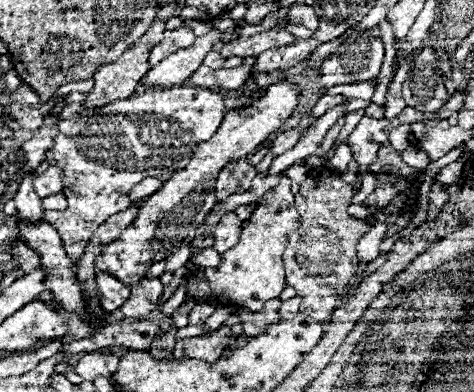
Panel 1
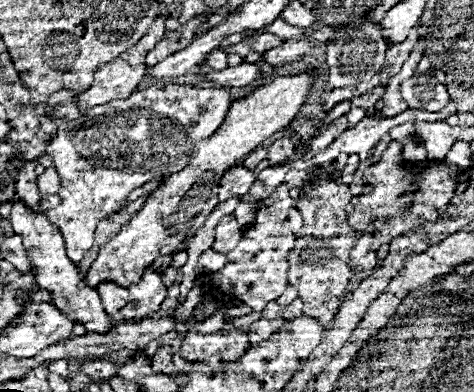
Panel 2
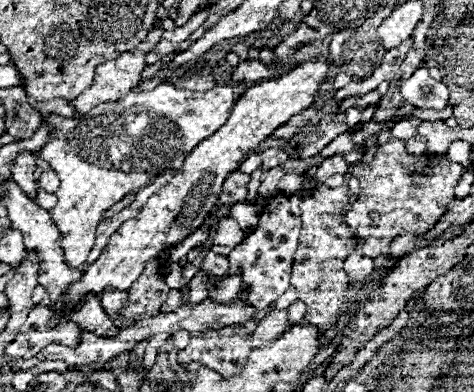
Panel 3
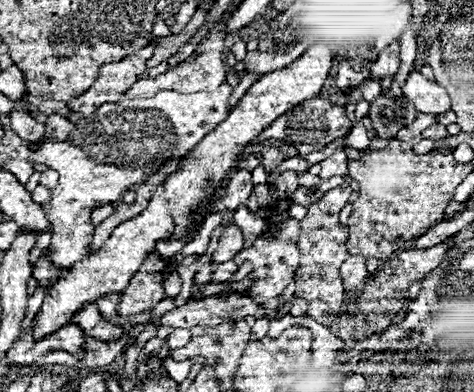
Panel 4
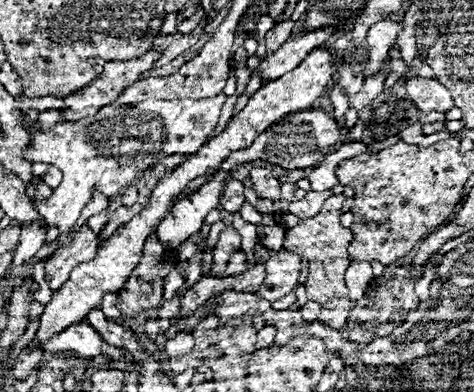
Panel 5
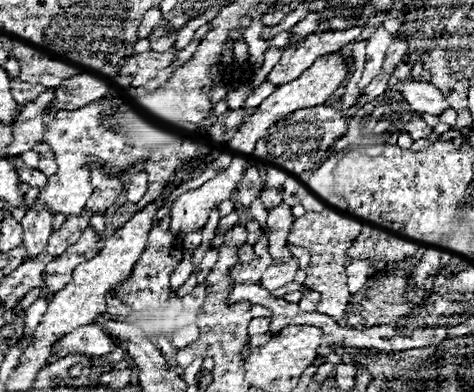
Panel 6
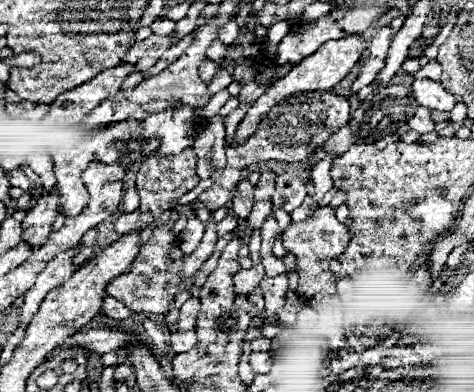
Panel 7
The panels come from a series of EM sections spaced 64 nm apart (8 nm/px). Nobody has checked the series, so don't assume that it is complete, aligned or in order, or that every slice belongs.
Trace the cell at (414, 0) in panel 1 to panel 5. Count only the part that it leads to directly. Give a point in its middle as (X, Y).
(383, 34)

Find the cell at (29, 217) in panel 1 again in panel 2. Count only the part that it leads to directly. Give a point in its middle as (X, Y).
(27, 179)

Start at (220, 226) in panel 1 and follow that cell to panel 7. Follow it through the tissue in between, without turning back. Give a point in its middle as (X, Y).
(209, 372)

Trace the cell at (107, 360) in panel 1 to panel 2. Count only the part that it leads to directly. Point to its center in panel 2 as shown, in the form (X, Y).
(99, 370)

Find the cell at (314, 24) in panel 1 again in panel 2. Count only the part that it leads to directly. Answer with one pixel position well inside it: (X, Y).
(295, 14)

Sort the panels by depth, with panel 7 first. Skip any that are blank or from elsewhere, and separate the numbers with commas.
7, 6, 5, 4, 3, 2, 1

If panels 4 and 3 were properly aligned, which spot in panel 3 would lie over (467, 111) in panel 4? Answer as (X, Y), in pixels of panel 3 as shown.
(466, 106)

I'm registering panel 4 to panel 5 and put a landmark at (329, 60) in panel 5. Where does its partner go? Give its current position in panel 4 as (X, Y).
(335, 50)

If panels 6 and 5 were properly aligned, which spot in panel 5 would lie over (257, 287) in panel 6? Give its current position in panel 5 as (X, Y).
(258, 297)

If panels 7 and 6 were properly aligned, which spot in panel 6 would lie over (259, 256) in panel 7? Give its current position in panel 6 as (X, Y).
(266, 249)

